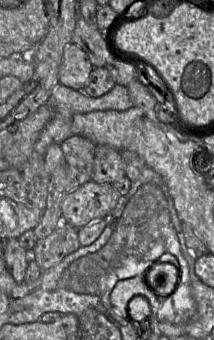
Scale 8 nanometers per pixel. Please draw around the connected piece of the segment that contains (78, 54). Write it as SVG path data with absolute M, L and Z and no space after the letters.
M69 43L64 48L58 81L66 87L82 90L93 68L87 54L76 44Z

